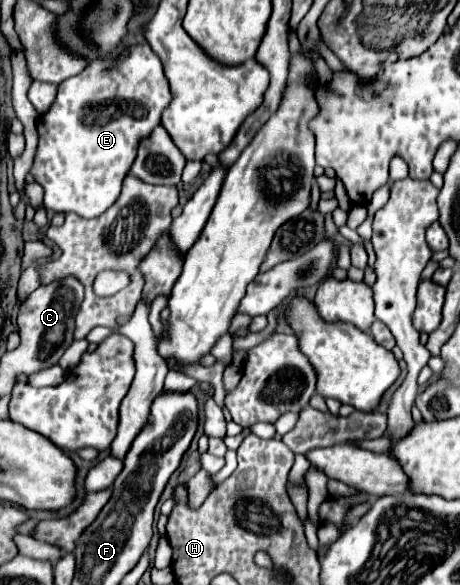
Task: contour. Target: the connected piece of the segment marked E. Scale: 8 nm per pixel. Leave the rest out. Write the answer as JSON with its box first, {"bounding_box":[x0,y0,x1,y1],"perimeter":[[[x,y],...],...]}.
{"bounding_box":[32,44,172,218],"perimeter":[[[136,44],[132,46],[130,56],[118,68],[108,70],[112,62],[112,58],[98,58],[80,74],[60,82],[58,98],[38,120],[40,142],[32,174],[36,176],[36,182],[44,186],[44,206],[48,210],[62,214],[74,212],[82,218],[96,218],[108,210],[108,206],[116,202],[122,180],[136,160],[140,142],[148,138],[156,126],[162,124],[162,112],[172,96],[156,52],[148,44]]]}

